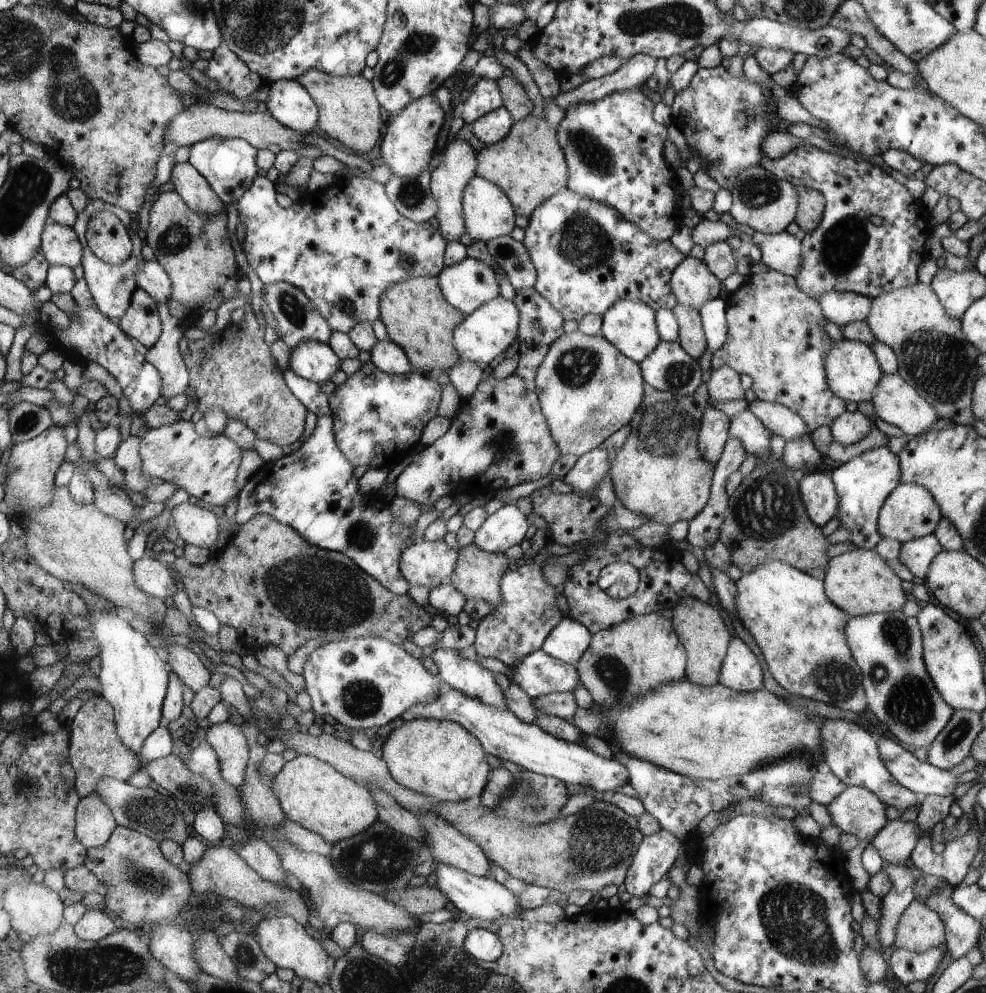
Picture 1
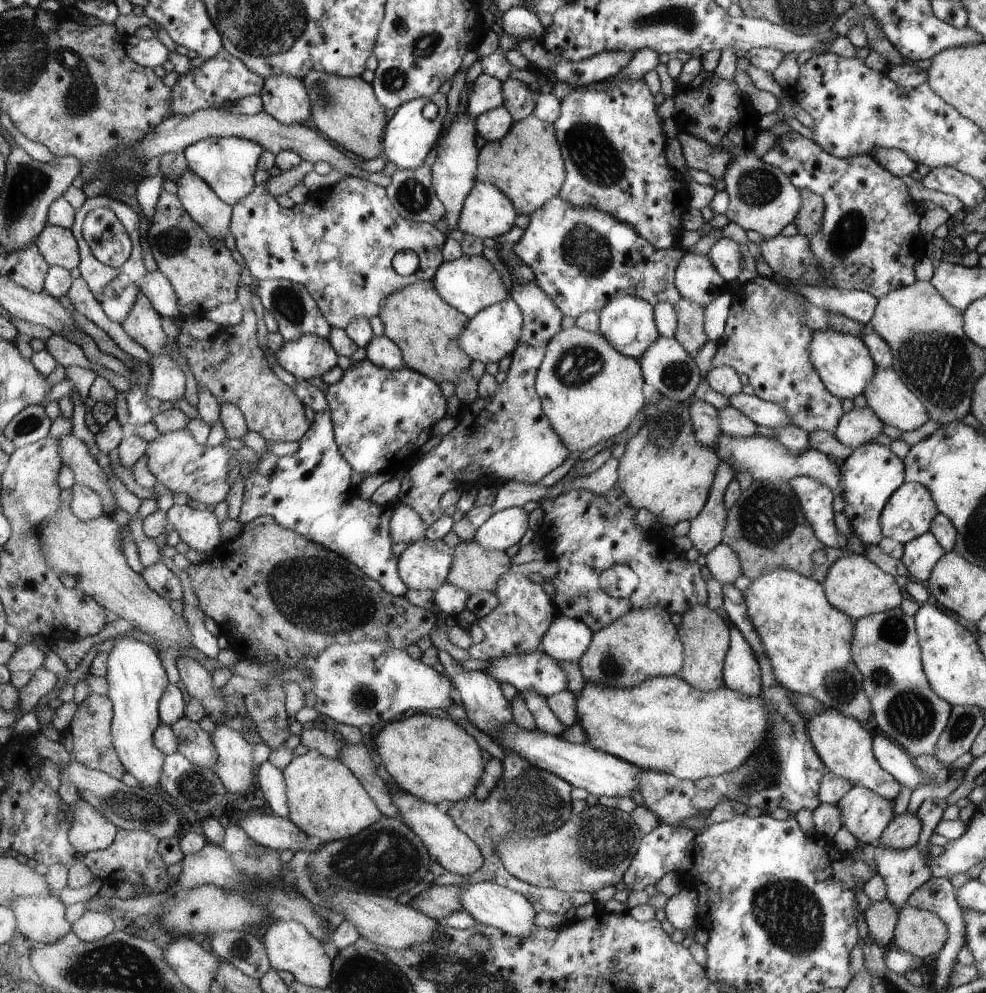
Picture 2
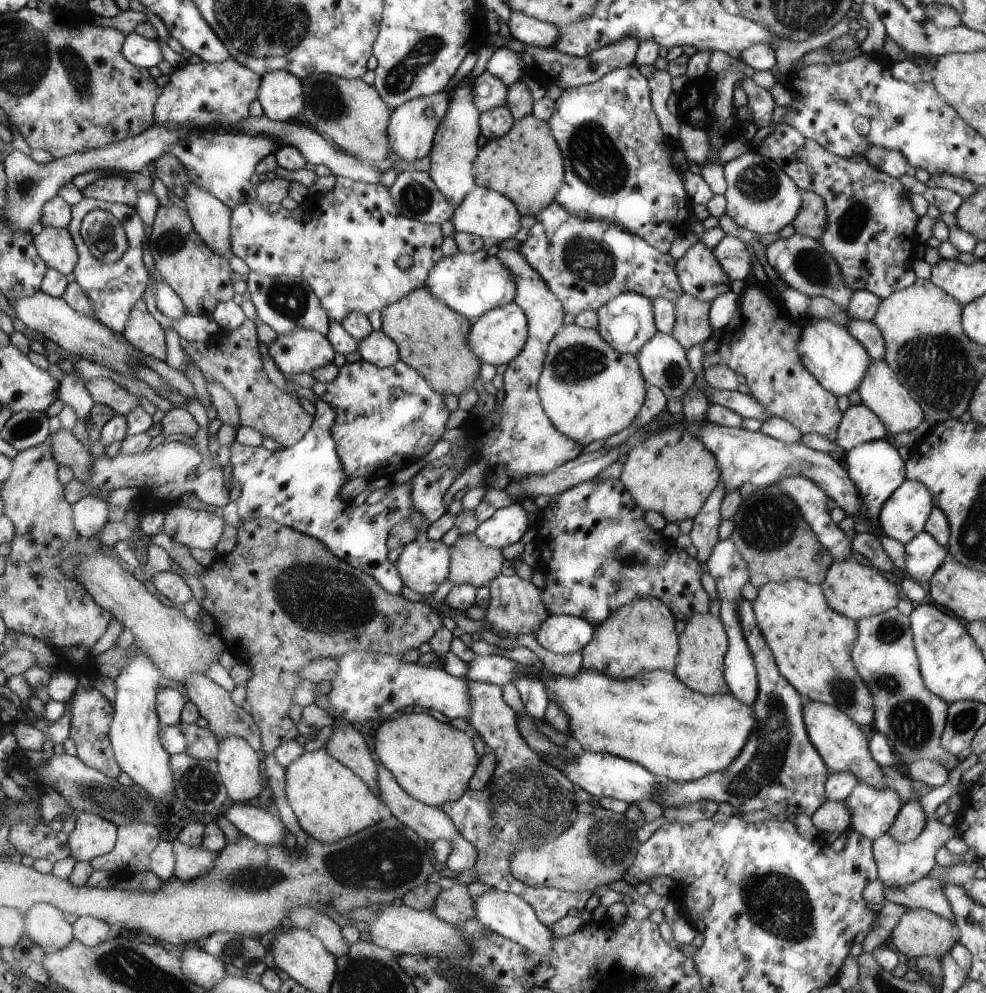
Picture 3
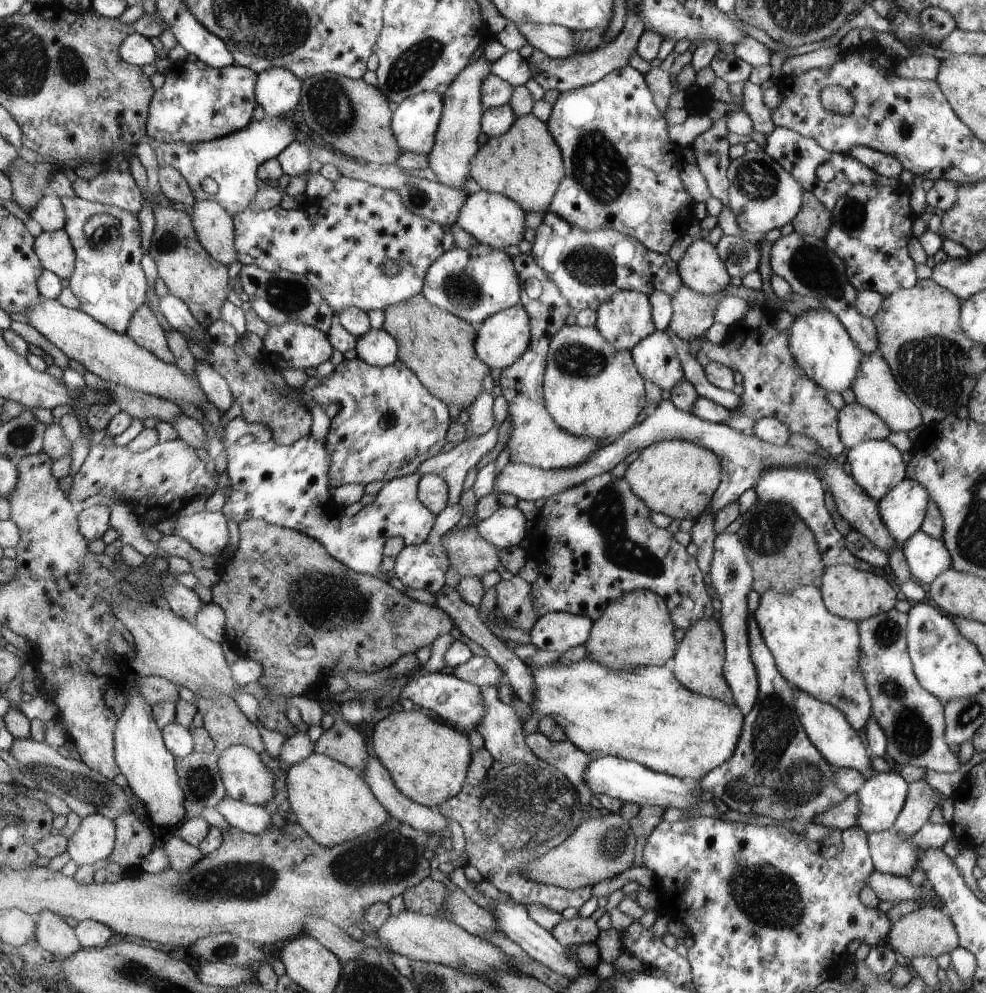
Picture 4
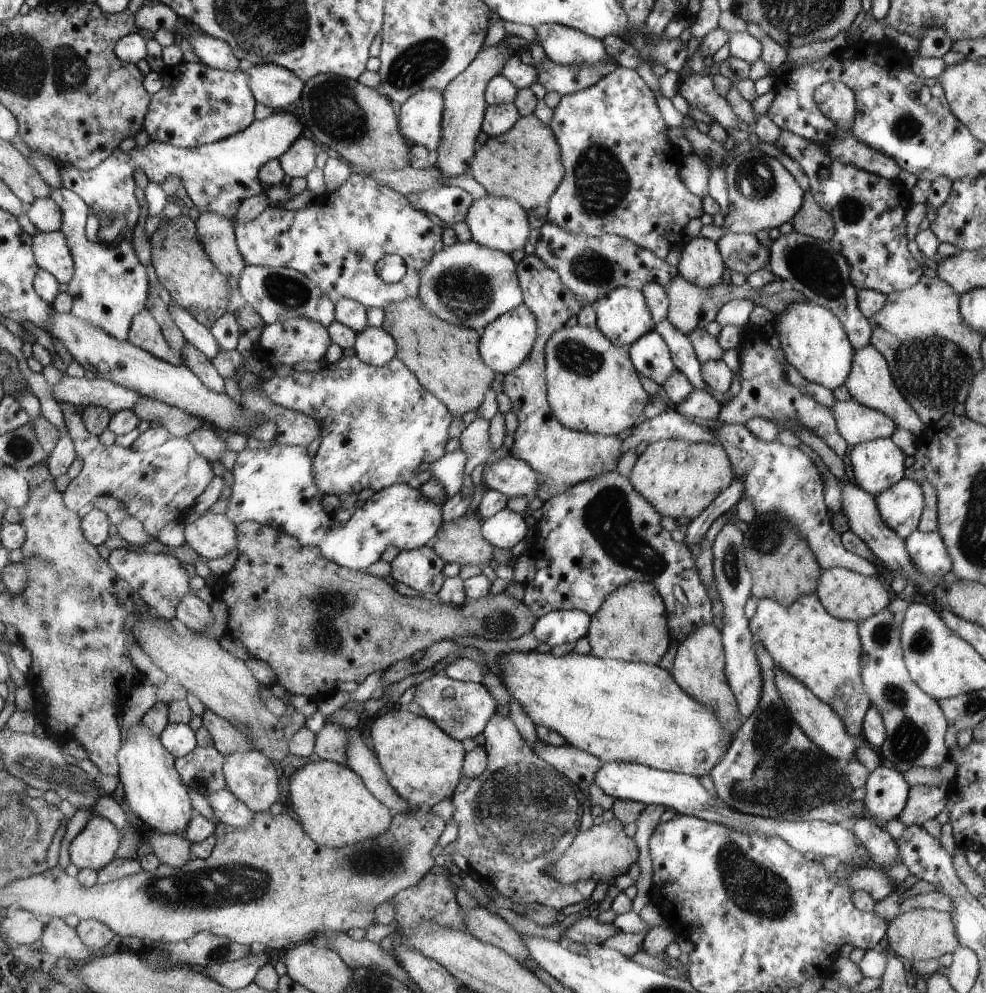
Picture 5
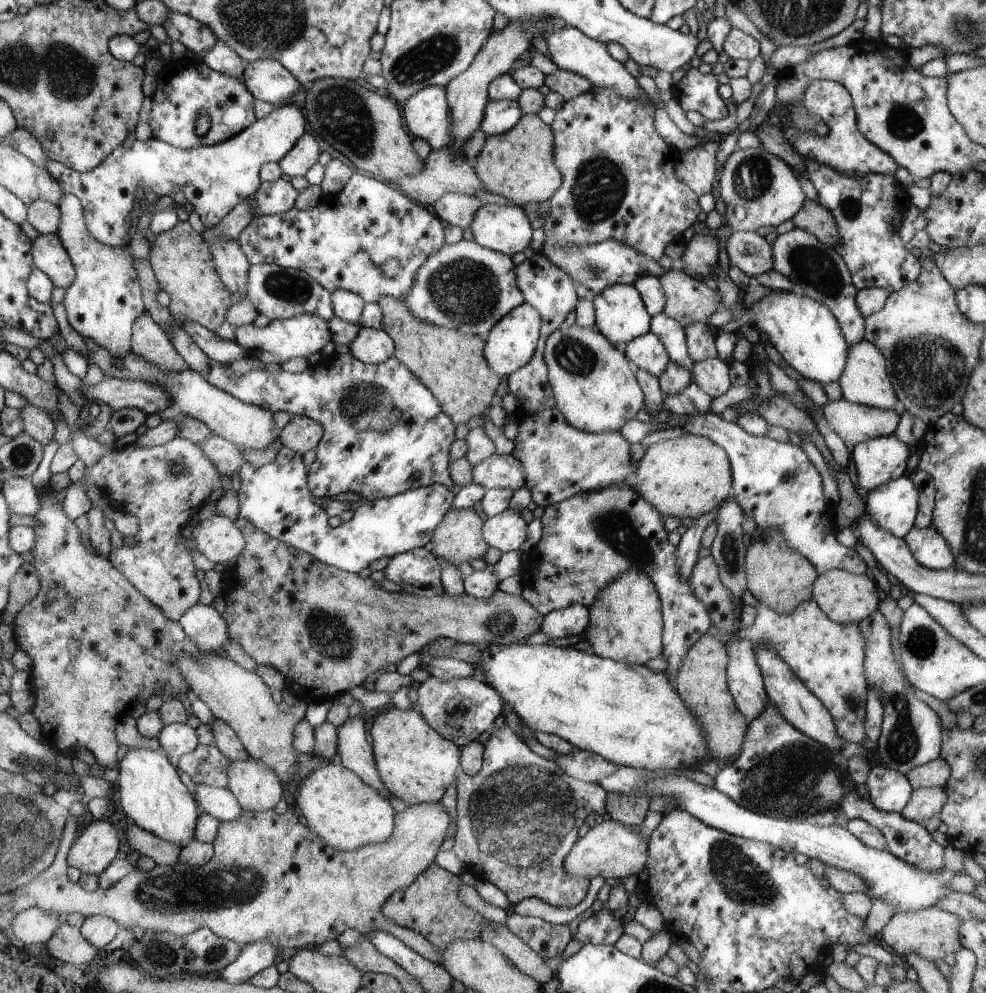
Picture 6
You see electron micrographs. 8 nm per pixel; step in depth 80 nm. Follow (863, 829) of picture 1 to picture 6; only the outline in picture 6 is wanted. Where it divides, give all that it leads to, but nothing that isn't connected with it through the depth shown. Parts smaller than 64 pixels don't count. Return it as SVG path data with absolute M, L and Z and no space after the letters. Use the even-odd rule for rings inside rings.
M884 765L871 767L866 783L870 788L866 798L876 808L891 813L900 813L914 792L906 775Z

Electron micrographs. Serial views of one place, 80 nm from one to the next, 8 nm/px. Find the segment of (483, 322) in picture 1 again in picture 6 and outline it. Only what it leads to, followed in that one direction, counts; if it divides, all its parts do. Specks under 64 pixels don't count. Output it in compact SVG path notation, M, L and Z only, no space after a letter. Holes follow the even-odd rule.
M526 302L519 304L514 310L503 316L484 337L486 344L483 353L486 355L488 366L501 377L510 377L534 356L541 334L542 315L535 307Z

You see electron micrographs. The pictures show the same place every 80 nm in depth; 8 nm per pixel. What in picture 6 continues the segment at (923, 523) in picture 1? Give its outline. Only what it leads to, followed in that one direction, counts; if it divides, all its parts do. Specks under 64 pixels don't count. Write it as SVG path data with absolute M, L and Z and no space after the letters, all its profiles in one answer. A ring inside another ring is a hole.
M908 474L867 491L865 510L882 529L903 539L915 526L920 495Z

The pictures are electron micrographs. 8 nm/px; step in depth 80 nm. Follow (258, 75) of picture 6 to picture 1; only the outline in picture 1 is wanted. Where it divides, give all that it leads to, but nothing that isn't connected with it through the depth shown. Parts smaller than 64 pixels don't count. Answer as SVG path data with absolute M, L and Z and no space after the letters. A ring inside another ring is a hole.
M294 79L270 82L267 111L289 129L308 134L320 124L319 109L307 88Z

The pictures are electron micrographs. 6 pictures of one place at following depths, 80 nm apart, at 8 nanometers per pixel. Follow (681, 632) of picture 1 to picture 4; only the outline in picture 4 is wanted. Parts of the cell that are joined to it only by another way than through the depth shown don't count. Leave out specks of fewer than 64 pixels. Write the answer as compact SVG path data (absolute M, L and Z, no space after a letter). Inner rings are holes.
M715 619L698 621L679 644L675 656L673 673L689 691L709 699L723 700L724 703L734 704L734 695L727 679L723 675L723 665L726 664L726 646L724 630Z

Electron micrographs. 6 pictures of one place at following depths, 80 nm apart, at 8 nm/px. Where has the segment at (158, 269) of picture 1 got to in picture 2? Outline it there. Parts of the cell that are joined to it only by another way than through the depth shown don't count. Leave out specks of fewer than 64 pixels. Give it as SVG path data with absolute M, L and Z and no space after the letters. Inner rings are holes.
M148 272L142 283L142 292L149 299L155 310L164 318L176 320L180 317L180 303L172 283L160 272Z

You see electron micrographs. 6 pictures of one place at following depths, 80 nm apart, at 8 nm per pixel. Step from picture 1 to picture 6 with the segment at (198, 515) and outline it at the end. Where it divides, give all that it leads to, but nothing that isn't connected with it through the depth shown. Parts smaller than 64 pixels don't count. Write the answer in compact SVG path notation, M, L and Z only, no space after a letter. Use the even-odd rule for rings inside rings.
M216 515L193 526L199 552L216 564L234 562L246 549L246 536L228 517Z

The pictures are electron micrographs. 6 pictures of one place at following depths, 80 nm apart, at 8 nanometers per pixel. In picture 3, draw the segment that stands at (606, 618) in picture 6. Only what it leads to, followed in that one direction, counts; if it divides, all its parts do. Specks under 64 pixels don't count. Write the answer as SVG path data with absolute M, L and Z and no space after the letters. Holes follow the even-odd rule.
M642 597L629 602L595 627L595 636L582 649L582 666L602 671L615 679L653 670L673 672L679 656L679 636L674 629L676 621L667 603L660 599Z

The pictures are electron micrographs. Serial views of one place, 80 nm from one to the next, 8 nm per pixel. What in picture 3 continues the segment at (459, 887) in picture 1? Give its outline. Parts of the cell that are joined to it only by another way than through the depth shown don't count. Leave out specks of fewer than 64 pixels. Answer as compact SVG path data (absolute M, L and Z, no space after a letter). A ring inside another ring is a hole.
M493 889L476 898L474 902L478 922L492 932L524 946L524 948L537 955L548 957L553 952L552 948L555 940L552 931L538 920L536 911L519 896Z

